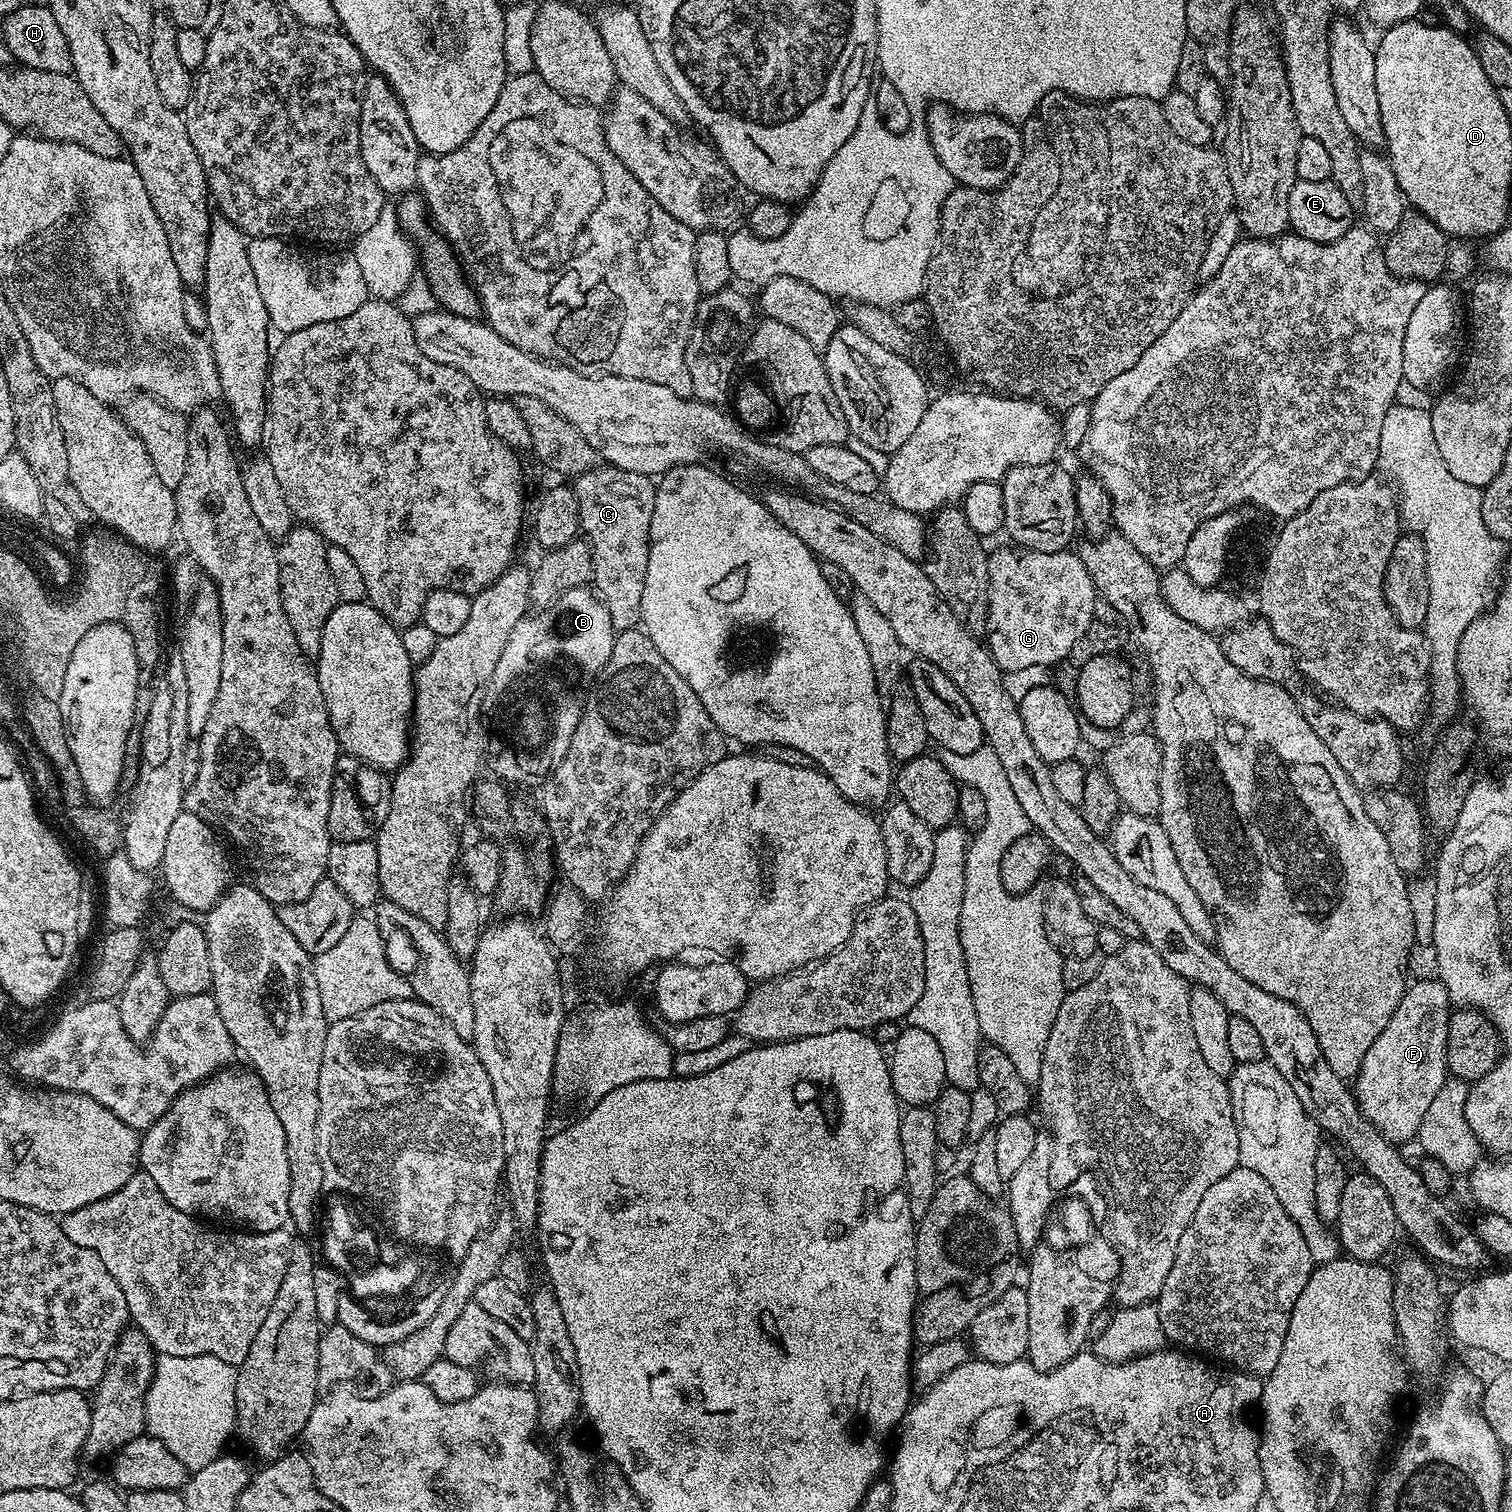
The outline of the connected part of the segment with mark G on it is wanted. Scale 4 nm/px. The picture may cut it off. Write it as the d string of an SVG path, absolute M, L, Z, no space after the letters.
M1007 547L988 558L988 652L1003 673L1026 666L1055 666L1068 659L1074 642L1094 622L1098 599L1094 582L1075 551L1029 552Z

